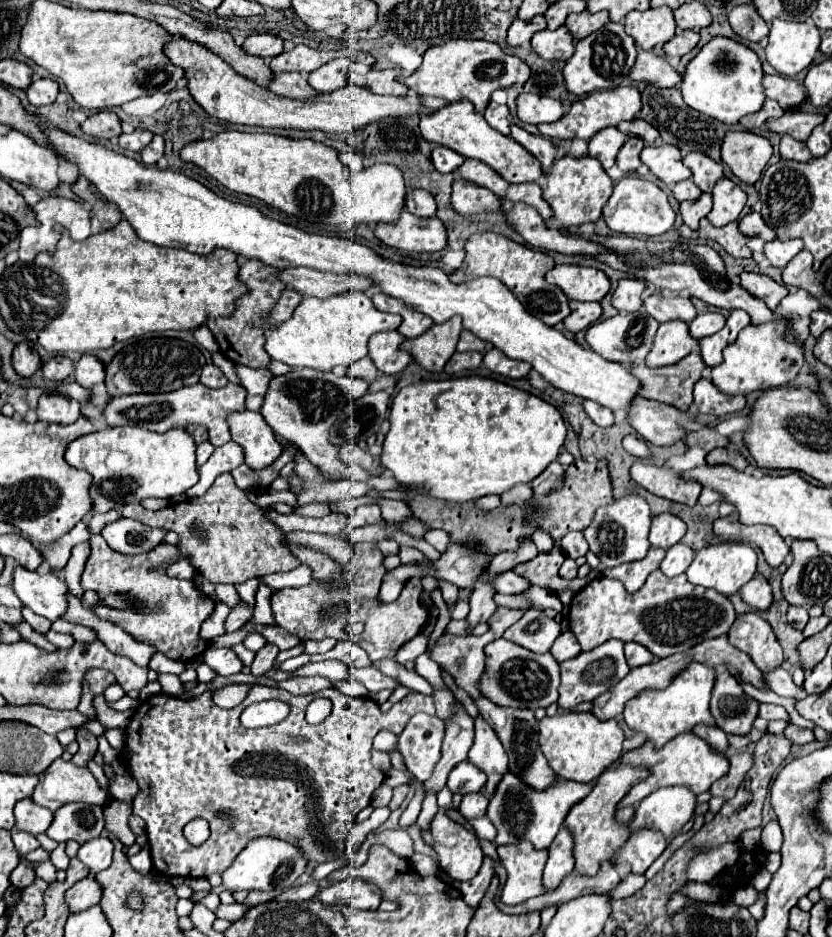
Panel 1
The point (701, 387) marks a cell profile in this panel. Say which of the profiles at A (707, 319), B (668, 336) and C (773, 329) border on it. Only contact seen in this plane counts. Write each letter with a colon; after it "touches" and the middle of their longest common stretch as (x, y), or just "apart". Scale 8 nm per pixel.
A: apart
B: apart
C: touches (724, 392)

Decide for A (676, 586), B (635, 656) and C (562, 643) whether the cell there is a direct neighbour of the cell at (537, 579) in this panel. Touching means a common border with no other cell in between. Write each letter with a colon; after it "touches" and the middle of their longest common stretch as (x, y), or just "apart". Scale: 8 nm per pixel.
A: touches (586, 584)
B: apart
C: apart

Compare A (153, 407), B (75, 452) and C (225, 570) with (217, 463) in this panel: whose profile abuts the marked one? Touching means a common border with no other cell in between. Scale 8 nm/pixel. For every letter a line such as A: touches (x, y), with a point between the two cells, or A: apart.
A: touches (223, 444)
B: touches (197, 480)
C: touches (209, 486)

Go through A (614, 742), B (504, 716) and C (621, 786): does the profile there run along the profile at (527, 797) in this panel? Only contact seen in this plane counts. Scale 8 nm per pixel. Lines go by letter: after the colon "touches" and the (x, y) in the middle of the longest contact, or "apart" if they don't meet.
A: touches (574, 781)
B: touches (529, 786)
C: touches (575, 804)

